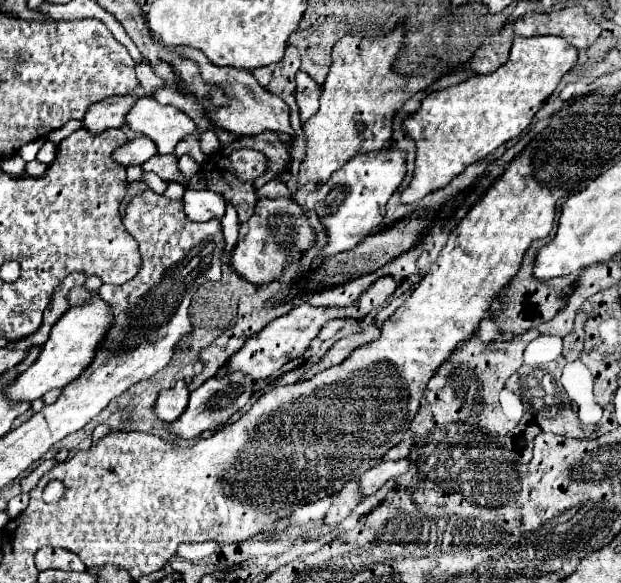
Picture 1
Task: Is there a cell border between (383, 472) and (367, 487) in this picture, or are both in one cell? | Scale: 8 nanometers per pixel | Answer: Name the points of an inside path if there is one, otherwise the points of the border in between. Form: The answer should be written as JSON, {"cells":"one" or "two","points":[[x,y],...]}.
{"cells":"one","points":[[373,478]]}

